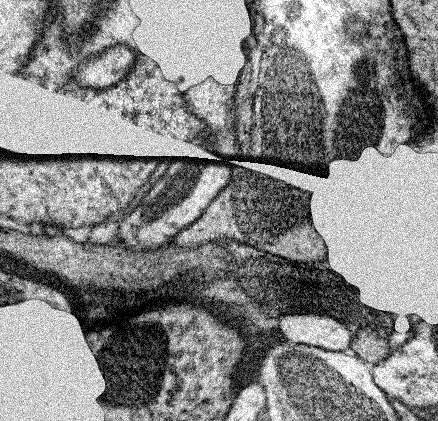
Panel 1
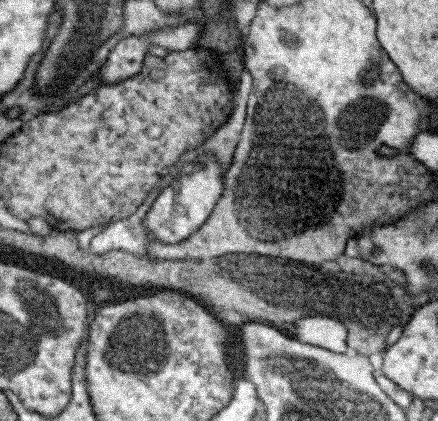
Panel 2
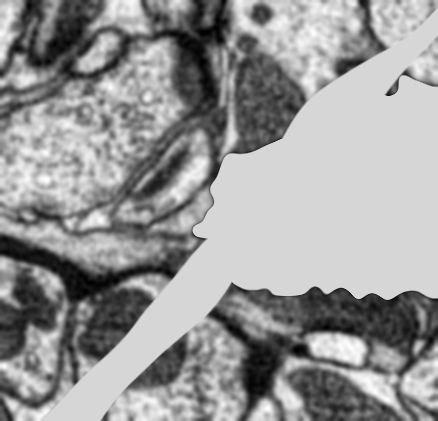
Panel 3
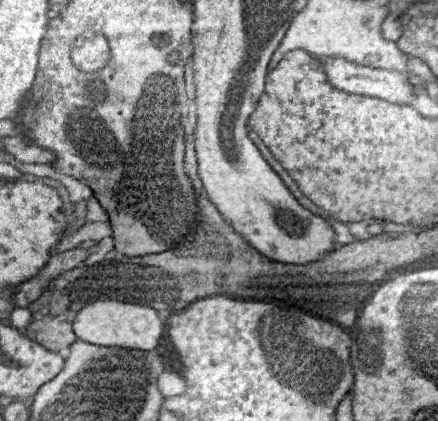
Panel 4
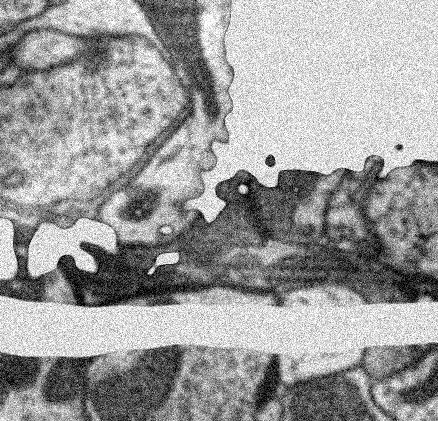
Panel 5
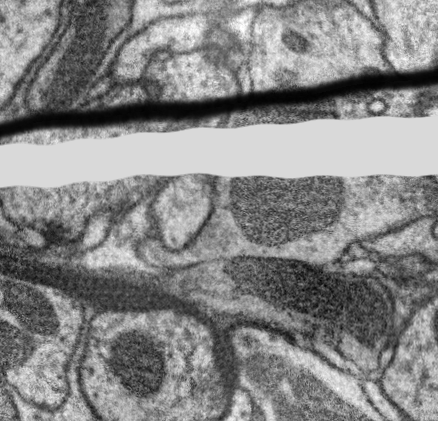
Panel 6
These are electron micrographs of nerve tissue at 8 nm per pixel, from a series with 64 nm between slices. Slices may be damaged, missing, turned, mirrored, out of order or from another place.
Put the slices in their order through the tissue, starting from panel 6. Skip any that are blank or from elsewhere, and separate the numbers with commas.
6, 2, 3, 1, 4, 5

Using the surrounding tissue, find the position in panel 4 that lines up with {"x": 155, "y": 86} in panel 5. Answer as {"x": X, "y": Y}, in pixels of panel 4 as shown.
{"x": 283, "y": 104}

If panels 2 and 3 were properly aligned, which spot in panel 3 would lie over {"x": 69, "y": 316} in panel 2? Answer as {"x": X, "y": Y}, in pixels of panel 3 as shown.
{"x": 53, "y": 300}

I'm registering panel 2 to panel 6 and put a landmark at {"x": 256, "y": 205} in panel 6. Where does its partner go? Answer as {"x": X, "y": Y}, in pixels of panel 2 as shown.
{"x": 259, "y": 202}

